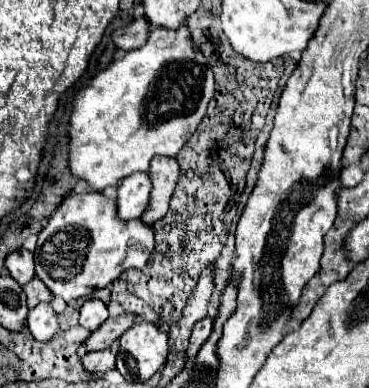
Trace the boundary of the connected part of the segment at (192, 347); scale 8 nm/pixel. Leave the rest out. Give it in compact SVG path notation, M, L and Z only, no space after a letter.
M206 316L206 318L202 318L202 320L198 320L194 324L192 336L190 336L190 344L188 344L188 350L186 350L188 358L194 358L194 354L198 354L198 350L202 348L202 344L210 336L210 332L212 332L212 318L210 316Z

